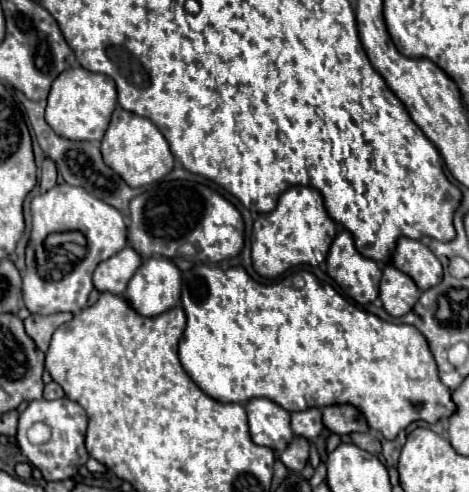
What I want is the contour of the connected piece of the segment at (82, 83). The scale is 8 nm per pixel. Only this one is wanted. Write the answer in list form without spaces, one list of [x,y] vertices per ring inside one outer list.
[[[70,68],[52,82],[46,106],[46,122],[58,136],[68,140],[102,140],[114,108],[116,86],[110,76],[96,74],[84,68]]]

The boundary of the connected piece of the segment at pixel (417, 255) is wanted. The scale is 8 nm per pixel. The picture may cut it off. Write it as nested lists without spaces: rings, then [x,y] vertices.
[[[400,238],[392,256],[392,264],[404,274],[408,274],[420,290],[438,286],[444,276],[442,264],[422,240]]]

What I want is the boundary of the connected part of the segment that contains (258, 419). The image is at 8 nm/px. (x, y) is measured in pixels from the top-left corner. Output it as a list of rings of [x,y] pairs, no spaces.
[[[254,398],[246,404],[250,436],[258,446],[282,452],[294,440],[290,428],[290,414],[268,398]]]

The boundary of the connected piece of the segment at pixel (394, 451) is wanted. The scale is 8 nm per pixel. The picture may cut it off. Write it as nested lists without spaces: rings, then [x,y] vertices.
[[[382,440],[382,456],[386,460],[388,466],[396,466],[398,458],[400,458],[400,442],[398,440]]]

